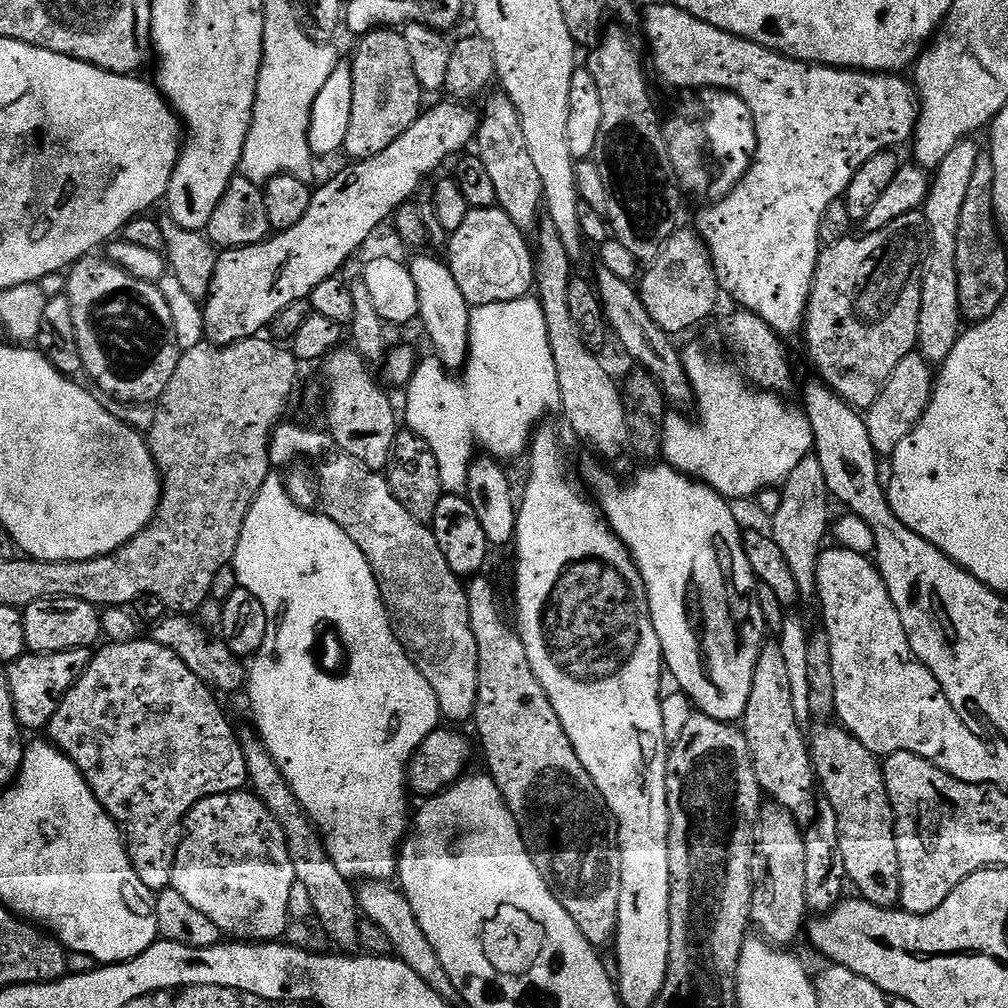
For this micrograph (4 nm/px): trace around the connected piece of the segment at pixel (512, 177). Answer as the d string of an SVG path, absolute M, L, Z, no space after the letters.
M496 90L484 104L484 116L482 112L476 129L474 152L479 156L482 166L486 166L490 182L494 182L498 207L521 232L531 233L542 219L542 178L538 178L538 170L534 167L534 161L530 159L530 149L526 147L526 137L522 134L522 118L518 118L514 102L510 102L503 90Z

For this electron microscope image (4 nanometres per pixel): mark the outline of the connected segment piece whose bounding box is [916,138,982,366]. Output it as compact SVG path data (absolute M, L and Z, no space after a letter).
M975 139L960 140L931 177L932 186L922 209L926 222L930 226L930 250L926 254L926 262L922 270L922 306L918 314L919 355L929 365L939 366L954 350L956 339L962 331L960 299L958 298L958 222L962 214L962 206L966 206L966 194L970 190L970 178L974 174L974 166L982 154L976 149Z

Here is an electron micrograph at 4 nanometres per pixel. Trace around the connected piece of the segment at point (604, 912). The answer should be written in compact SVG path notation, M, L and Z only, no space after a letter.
M484 574L473 576L466 584L468 605L470 606L470 630L474 630L474 642L478 642L478 698L476 699L474 725L476 724L476 732L480 735L480 744L484 747L484 760L488 763L486 772L498 786L510 814L514 814L514 822L518 822L518 830L522 834L526 850L530 854L534 866L538 866L538 874L542 874L546 886L550 886L554 898L558 898L558 902L562 902L566 914L570 914L570 918L574 918L574 922L580 927L582 934L595 948L600 950L603 949L603 944L611 945L616 938L618 894L622 886L620 839L616 837L616 822L612 819L612 814L609 812L598 786L594 786L590 774L586 774L586 766L582 766L582 762L578 762L578 754L574 754L574 746L570 746L570 738L566 738L566 730L562 730L562 722L558 722L558 714L554 714L554 706L550 706L550 698L546 698L546 690L542 690L538 678L534 678L534 670L530 670L530 662L526 658L526 646L522 646L515 627L509 621L508 624L504 621L504 616L500 613L500 600L496 597L496 588L486 577L487 575Z

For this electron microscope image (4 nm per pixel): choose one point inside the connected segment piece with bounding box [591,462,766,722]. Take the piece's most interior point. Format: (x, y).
(684, 538)

